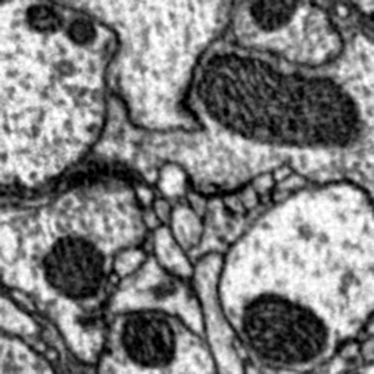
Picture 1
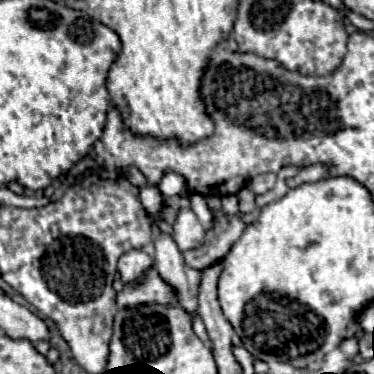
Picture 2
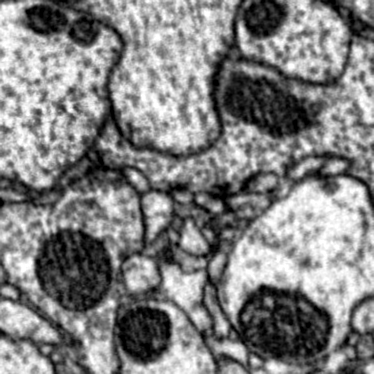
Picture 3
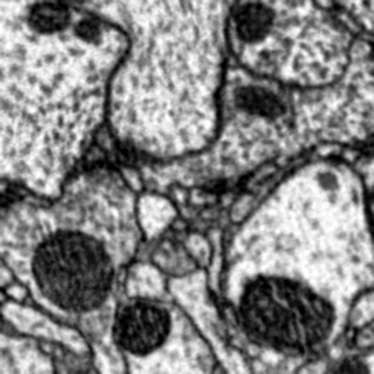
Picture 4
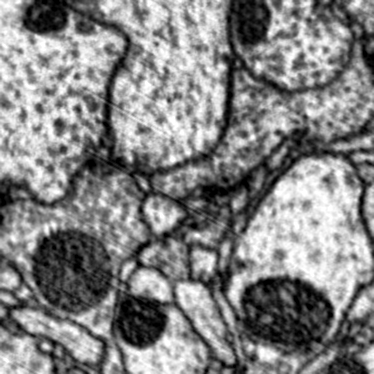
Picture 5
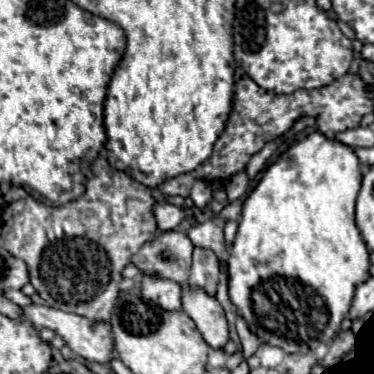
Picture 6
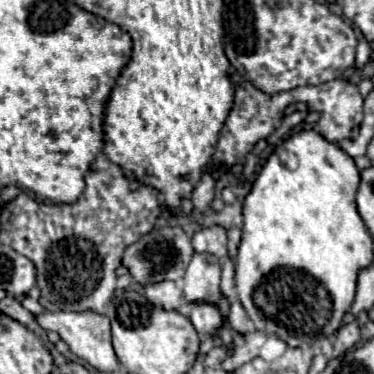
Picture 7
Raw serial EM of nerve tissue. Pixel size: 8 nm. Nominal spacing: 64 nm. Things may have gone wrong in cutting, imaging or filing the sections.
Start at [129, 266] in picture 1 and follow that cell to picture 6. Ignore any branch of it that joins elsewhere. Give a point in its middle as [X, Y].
[166, 295]

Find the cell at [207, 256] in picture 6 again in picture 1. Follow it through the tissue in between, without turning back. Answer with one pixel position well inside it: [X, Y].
[186, 226]

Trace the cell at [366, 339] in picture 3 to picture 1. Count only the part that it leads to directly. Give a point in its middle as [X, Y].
[370, 351]

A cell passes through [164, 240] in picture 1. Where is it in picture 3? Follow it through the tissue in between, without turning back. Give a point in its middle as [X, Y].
[186, 290]

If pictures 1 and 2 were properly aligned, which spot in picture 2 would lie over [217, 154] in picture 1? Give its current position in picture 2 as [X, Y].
[217, 154]

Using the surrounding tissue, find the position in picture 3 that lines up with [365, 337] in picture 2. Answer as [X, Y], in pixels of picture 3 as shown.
[365, 341]

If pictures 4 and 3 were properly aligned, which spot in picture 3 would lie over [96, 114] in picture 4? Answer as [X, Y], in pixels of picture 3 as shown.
[98, 115]

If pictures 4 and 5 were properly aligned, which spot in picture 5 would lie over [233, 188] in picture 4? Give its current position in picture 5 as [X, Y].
[235, 192]

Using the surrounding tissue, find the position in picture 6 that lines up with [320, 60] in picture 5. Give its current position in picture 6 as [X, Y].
[321, 64]

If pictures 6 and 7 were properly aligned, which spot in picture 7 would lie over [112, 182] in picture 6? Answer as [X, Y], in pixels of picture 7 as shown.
[112, 177]

